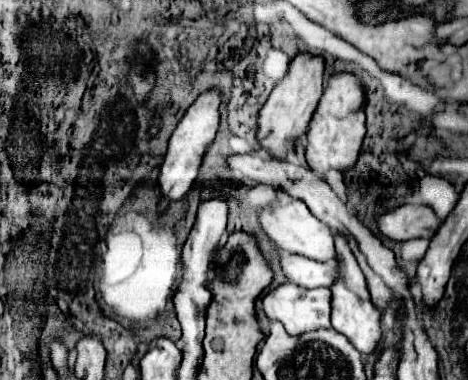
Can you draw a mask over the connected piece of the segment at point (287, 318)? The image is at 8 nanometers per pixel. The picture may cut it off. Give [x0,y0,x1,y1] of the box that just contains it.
[262,282,332,336]

